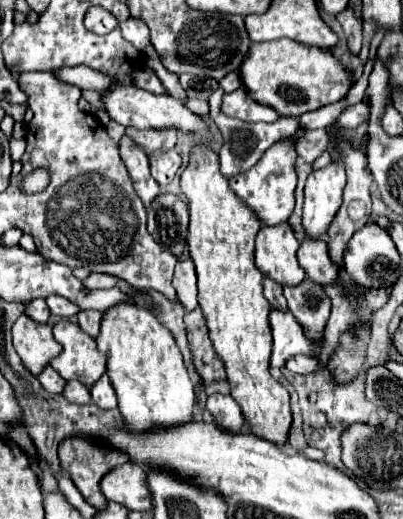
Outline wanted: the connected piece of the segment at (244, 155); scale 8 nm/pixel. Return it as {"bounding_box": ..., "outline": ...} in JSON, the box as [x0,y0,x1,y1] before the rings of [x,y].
{"bounding_box":[209,88,299,178],"outline":[[[217,88],[209,98],[209,106],[211,106],[211,118],[219,126],[221,134],[223,134],[223,146],[221,146],[219,158],[221,158],[221,174],[225,178],[233,178],[235,174],[241,174],[241,172],[247,172],[249,168],[253,168],[269,146],[273,146],[281,138],[293,136],[297,132],[297,128],[299,128],[299,120],[295,120],[295,118],[279,118],[273,124],[267,124],[267,122],[249,124],[249,122],[241,122],[241,120],[235,120],[235,118],[227,118],[219,110],[221,98],[223,98],[223,90]]]}

